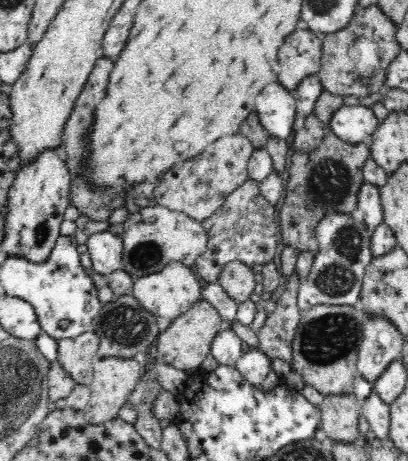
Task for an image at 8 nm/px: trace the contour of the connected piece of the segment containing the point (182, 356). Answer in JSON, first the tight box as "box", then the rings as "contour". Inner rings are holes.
{"box":[156,299,224,370],"contour":[[[200,299],[188,309],[188,312],[175,318],[165,331],[159,333],[156,341],[158,355],[162,357],[164,363],[173,365],[176,369],[196,370],[210,355],[211,343],[216,334],[224,329],[218,311],[210,302]]]}

